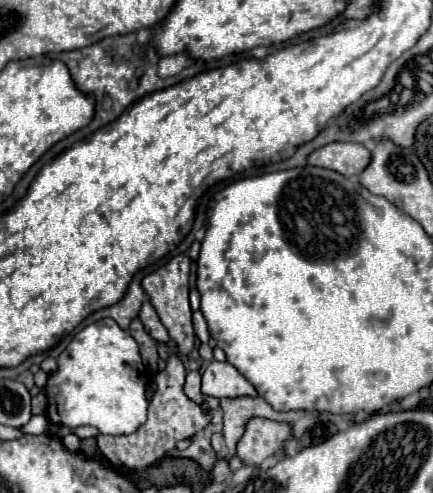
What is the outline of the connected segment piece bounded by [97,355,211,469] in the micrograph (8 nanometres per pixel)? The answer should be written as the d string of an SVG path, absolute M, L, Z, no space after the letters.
M177 355L169 357L167 369L157 373L155 383L157 383L157 391L149 403L147 421L135 433L131 433L131 435L99 435L97 437L97 445L99 445L101 453L109 461L113 461L113 465L117 465L117 467L127 465L129 469L143 469L143 467L155 463L157 459L161 459L171 449L175 449L177 441L181 441L193 433L199 433L201 429L205 429L211 423L211 411L203 411L197 403L187 399L187 395L183 393L185 367Z

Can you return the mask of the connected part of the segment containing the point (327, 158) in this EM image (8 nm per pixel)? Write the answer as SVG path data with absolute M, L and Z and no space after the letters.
M331 143L313 151L307 161L309 165L333 169L345 177L355 177L371 163L371 151L361 143Z

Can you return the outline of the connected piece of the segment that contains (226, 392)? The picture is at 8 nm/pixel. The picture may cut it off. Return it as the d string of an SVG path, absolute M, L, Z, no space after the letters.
M213 361L205 371L203 371L203 395L211 395L217 399L223 397L257 397L259 393L255 387L229 363L219 363Z

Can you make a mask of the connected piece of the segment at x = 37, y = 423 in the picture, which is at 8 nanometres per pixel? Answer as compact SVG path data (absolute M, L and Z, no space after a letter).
M45 415L32 416L29 423L21 427L21 433L23 435L41 435L41 433L49 433L51 429L51 423Z

